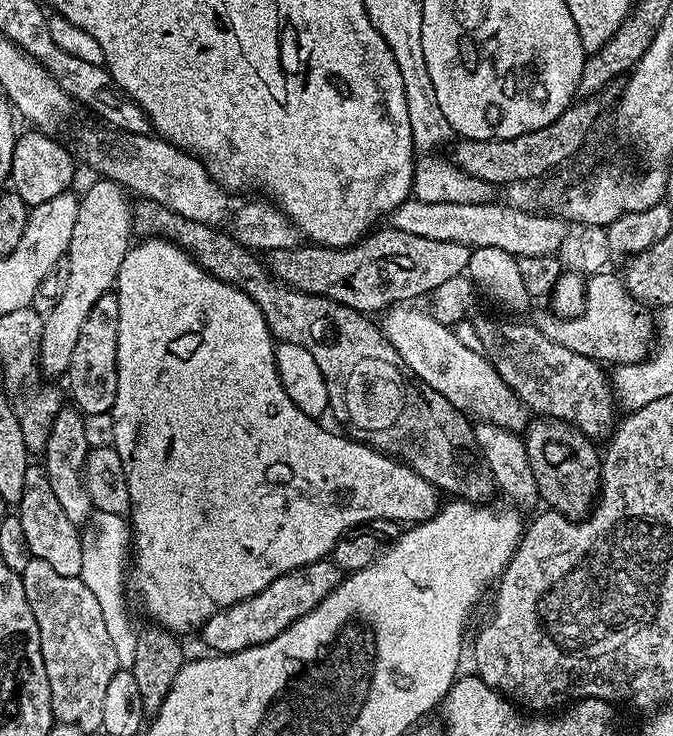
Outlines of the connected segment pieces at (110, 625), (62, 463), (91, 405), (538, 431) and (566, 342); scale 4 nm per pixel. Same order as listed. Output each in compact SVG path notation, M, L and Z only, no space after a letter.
M97 511L90 522L90 528L93 528L92 534L85 533L81 540L83 542L82 552L82 570L79 577L83 584L89 587L90 592L94 594L94 598L98 600L98 606L102 609L102 618L105 619L106 630L109 631L110 640L114 643L114 650L118 656L120 668L131 670L134 666L135 653L137 650L137 638L139 631L136 625L134 626L128 604L124 598L124 584L126 588L127 574L126 560L130 558L132 552L131 529L129 523L121 516L116 514L108 514L106 512Z
M61 407L54 418L42 453L42 467L50 478L50 486L58 497L58 503L61 504L62 510L66 510L66 518L70 518L70 522L77 526L87 525L94 512L92 499L84 485L84 467L90 451L86 442L84 421L85 417L75 407Z
M115 291L102 294L94 302L82 330L74 354L70 354L70 366L66 373L71 403L85 417L103 412L111 413L118 390L118 298Z
M551 418L533 419L524 429L522 439L530 460L530 470L534 470L534 482L538 482L540 500L571 520L584 519L600 494L602 456L597 445L573 424Z
M612 270L589 275L586 281L585 308L580 314L563 318L546 310L534 320L535 327L546 338L558 342L558 346L566 346L566 350L574 350L574 354L582 354L605 365L640 363L649 355L654 344L653 313L651 316L648 313L651 311L628 293L623 279L617 273L615 276Z

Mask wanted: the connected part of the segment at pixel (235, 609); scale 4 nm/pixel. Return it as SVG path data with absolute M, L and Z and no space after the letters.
M325 558L302 566L293 572L282 574L282 578L274 578L266 590L238 602L234 606L215 612L199 629L198 635L204 639L205 649L216 654L225 652L241 652L243 648L258 646L270 642L270 638L278 638L282 630L286 630L298 618L310 614L339 586L342 570L335 559Z

